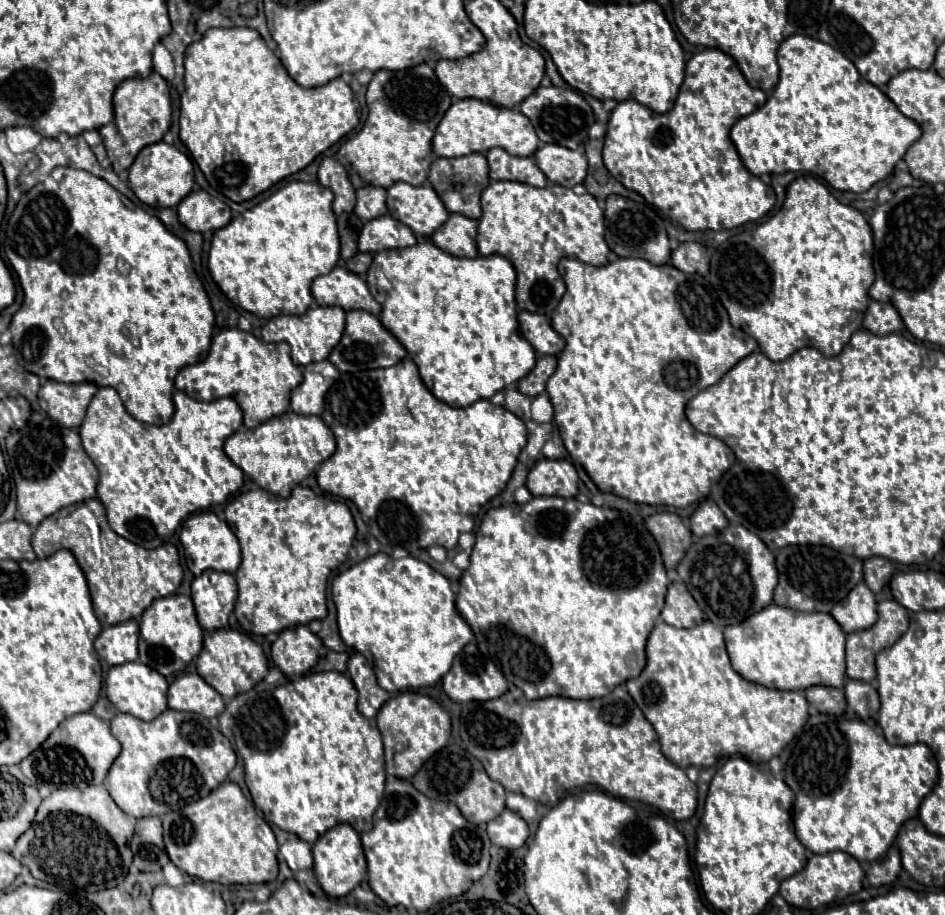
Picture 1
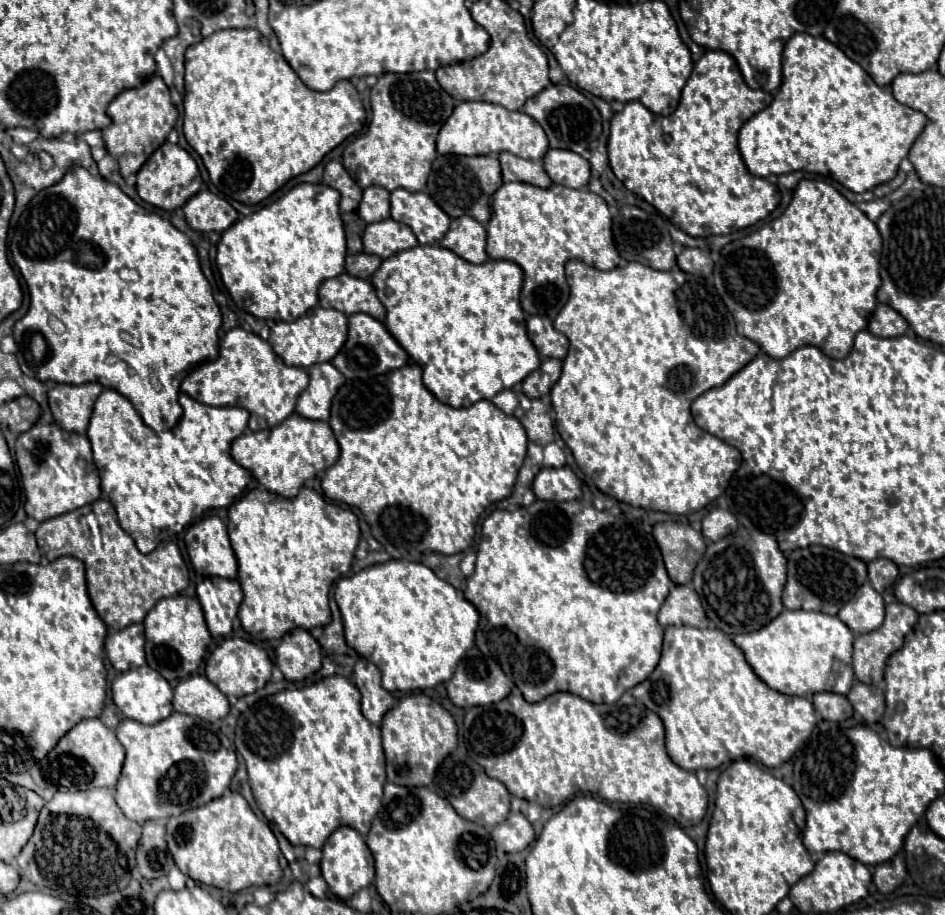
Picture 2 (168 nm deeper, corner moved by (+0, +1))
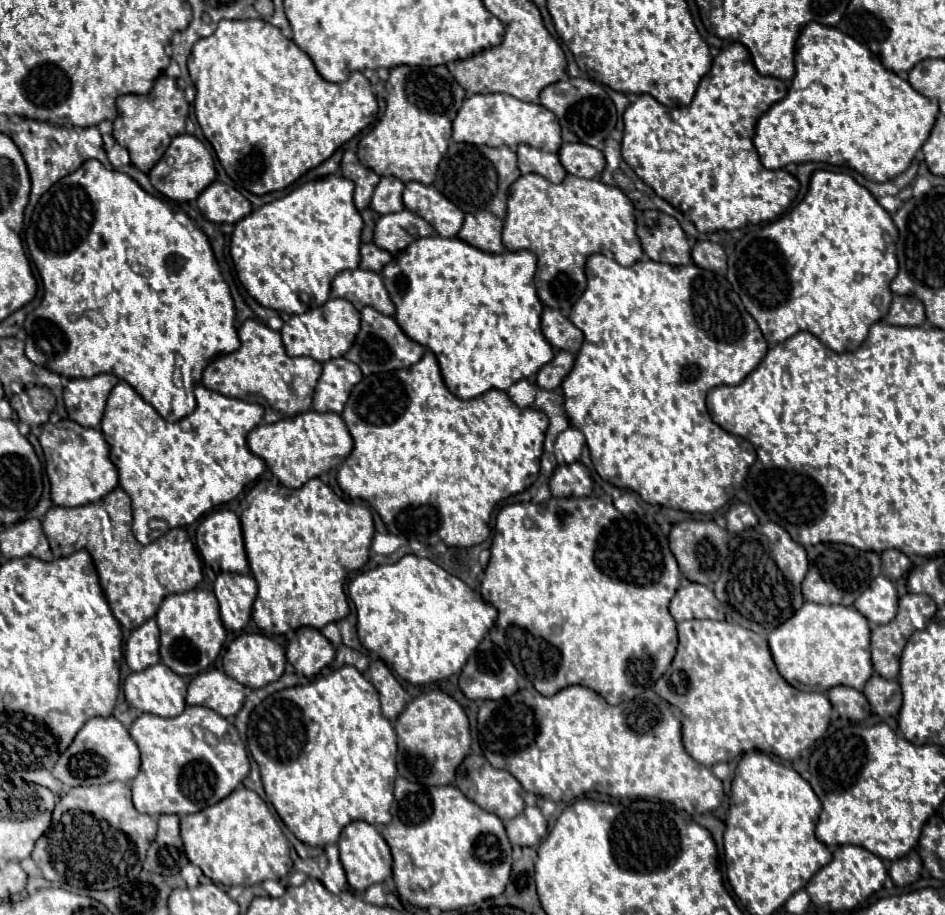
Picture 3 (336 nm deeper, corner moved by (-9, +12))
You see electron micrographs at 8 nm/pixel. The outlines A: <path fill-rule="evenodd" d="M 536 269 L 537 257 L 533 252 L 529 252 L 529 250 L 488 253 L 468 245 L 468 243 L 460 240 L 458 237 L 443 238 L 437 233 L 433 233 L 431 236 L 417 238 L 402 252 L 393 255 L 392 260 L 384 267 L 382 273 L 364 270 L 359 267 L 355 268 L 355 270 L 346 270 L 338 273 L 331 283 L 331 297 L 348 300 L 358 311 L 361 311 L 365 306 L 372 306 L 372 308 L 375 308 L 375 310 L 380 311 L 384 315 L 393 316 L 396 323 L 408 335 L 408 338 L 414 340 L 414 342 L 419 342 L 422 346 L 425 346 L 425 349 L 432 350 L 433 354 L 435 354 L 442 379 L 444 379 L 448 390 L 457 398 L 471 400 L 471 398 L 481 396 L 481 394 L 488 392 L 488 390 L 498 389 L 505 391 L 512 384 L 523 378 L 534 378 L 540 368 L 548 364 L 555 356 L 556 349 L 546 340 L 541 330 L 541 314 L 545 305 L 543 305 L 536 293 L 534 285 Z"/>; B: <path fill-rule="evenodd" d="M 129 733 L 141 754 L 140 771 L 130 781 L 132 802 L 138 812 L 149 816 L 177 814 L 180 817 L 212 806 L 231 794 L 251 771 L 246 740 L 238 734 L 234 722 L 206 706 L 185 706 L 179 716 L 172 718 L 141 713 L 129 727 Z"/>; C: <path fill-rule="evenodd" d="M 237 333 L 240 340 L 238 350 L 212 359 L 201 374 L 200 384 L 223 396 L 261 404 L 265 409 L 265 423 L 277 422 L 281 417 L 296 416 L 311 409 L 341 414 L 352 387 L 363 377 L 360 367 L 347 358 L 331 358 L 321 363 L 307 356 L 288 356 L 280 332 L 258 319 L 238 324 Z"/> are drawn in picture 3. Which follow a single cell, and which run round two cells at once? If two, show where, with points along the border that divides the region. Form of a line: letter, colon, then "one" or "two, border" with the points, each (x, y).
A: two, border (381, 273), (383, 285), (394, 305), (393, 315)
B: one
C: two, border (322, 363), (312, 391), (312, 408)

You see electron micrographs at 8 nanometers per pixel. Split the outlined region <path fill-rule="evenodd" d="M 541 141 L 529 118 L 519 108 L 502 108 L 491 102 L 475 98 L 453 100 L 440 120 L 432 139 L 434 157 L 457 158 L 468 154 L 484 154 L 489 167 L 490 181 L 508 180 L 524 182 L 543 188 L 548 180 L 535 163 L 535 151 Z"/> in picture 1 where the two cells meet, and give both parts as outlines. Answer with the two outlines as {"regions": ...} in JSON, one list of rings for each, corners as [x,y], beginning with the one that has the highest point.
{"regions":[[[[475,98],[453,100],[440,120],[432,139],[434,157],[457,158],[468,154],[484,154],[491,148],[503,148],[508,154],[520,157],[534,157],[541,141],[529,118],[519,108],[502,108],[491,102]]],[[[491,148],[484,156],[489,167],[490,181],[517,181],[539,188],[548,185],[548,180],[537,167],[534,157],[513,156],[503,148]]]]}

